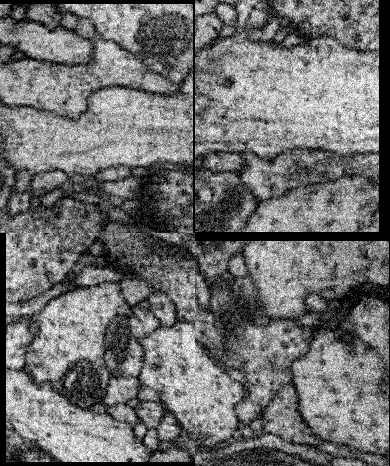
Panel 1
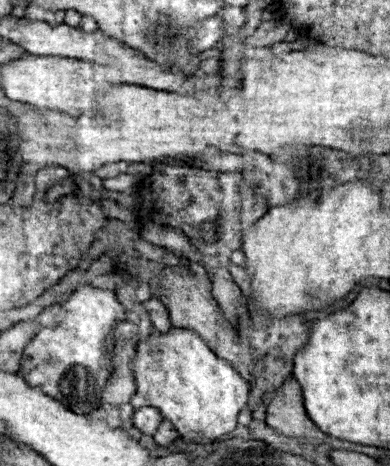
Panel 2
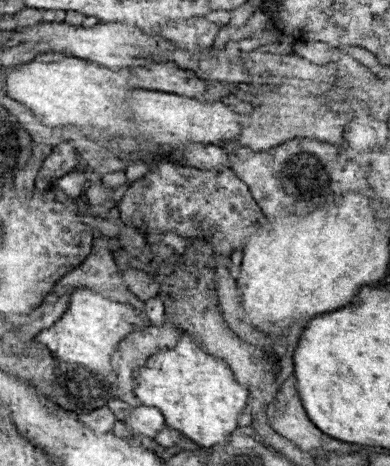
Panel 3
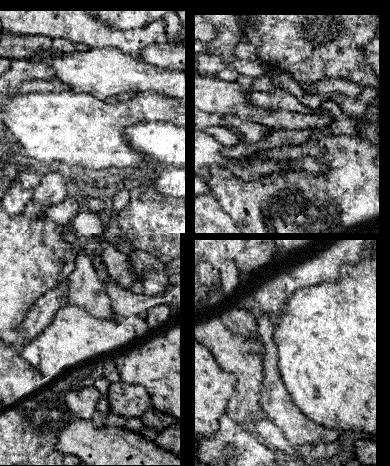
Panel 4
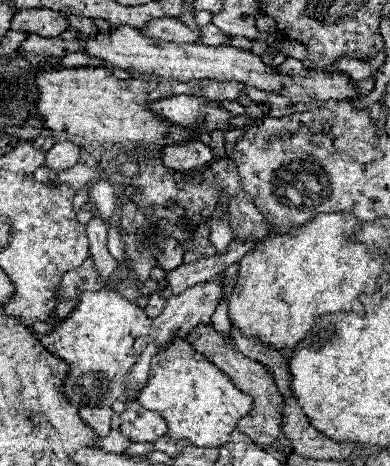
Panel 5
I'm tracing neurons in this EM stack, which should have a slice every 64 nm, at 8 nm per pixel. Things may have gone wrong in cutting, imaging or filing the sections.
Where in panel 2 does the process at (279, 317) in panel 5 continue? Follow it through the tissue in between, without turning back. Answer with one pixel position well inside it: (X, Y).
(328, 241)

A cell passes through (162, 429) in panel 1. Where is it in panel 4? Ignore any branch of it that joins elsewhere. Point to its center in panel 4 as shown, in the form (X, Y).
(152, 419)

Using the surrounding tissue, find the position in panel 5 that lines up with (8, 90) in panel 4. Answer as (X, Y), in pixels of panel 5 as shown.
(21, 62)

